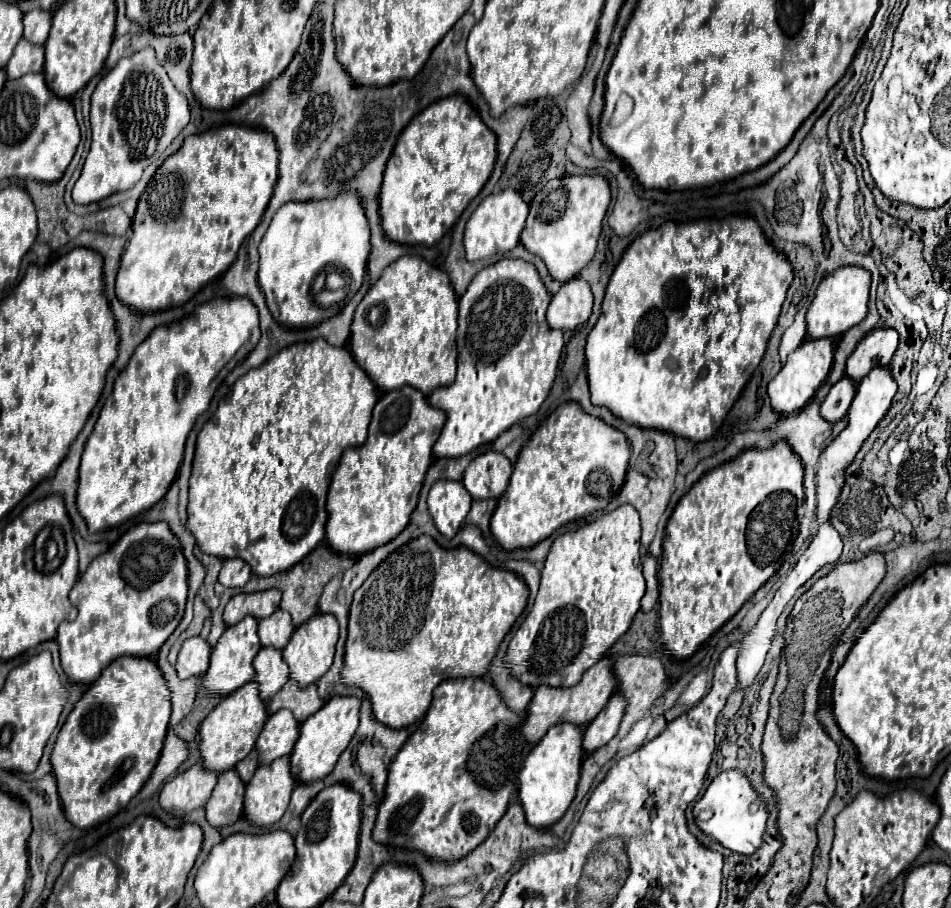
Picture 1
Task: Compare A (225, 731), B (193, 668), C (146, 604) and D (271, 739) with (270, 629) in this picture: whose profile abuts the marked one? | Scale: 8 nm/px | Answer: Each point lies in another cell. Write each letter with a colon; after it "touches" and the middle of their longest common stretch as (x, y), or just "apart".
A: apart
B: apart
C: apart
D: apart

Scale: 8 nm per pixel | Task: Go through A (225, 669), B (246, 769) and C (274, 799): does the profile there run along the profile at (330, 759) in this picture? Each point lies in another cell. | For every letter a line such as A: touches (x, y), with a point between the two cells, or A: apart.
A: apart
B: apart
C: touches (291, 770)

